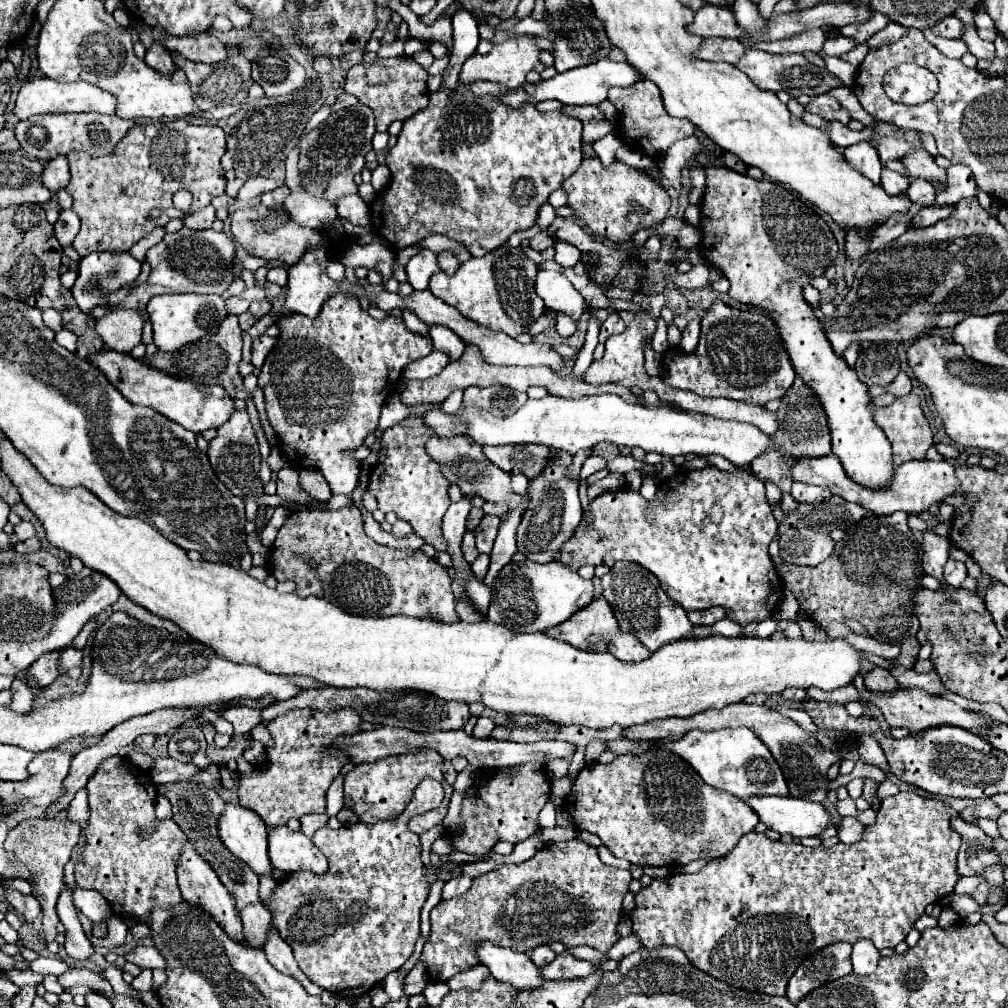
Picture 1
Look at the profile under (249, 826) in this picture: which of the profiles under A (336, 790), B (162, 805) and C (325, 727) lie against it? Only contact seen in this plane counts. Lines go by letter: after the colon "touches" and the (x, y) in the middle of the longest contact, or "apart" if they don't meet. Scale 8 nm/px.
A: apart
B: apart
C: touches (255, 813)

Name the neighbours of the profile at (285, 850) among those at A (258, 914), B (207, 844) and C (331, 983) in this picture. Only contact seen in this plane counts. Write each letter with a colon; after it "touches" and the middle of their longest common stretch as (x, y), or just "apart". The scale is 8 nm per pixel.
A: apart
B: apart
C: touches (312, 870)

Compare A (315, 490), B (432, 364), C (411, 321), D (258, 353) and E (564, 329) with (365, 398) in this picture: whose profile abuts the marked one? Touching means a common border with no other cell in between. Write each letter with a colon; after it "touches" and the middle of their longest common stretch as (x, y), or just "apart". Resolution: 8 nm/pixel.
A: touches (321, 474)
B: touches (414, 360)
C: touches (412, 330)
D: touches (268, 352)
E: apart

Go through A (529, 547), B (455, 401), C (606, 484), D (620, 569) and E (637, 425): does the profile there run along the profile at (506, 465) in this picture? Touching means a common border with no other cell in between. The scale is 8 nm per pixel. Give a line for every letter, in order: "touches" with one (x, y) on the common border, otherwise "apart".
A: touches (543, 468)
B: apart
C: apart
D: apart
E: touches (519, 444)

